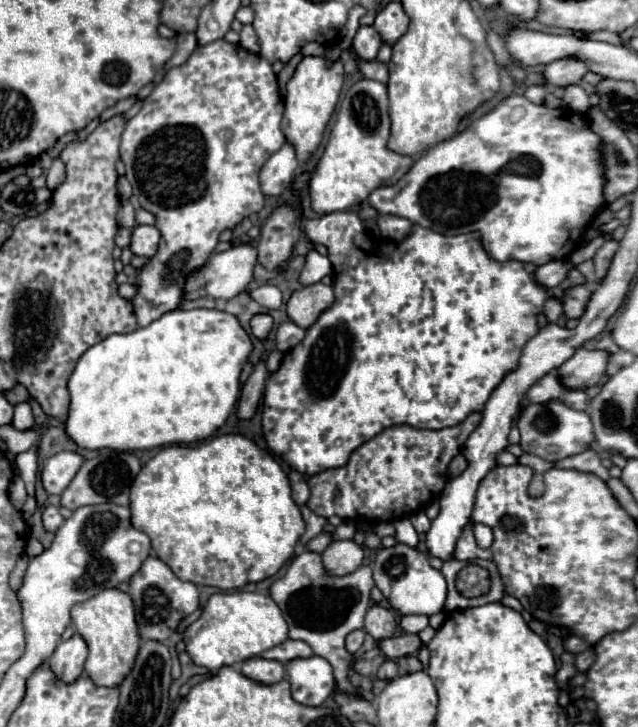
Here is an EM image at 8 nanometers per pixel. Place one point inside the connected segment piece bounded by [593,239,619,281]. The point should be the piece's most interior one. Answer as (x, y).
(603, 257)

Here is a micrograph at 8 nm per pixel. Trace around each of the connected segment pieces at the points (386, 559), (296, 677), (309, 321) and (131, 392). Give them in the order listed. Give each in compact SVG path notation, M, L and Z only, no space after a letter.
M395 545L391 549L381 549L373 565L375 585L389 601L397 615L435 615L441 613L447 599L447 583L441 571L429 565L425 553L411 549L407 545Z
M309 657L287 663L291 693L303 705L321 705L337 687L333 669L323 657Z
M315 283L291 295L287 303L287 313L289 313L289 319L295 321L299 327L309 329L317 321L317 317L333 305L333 301L335 301L333 287Z
M191 309L191 311L169 311L165 315L161 315L157 321L153 321L147 327L139 327L133 333L127 335L111 335L105 341L93 345L91 349L87 349L83 353L83 357L77 361L77 367L73 371L73 375L69 377L69 393L71 393L71 407L69 407L69 417L65 421L65 429L67 435L85 449L115 449L115 451L137 451L137 449L153 449L153 447L161 447L161 445L171 445L171 443L195 443L195 441L203 441L207 437L211 437L231 415L239 393L241 393L241 381L239 375L243 371L243 365L247 363L249 355L253 351L253 341L249 337L249 333L241 327L241 323L237 321L235 315L219 311L219 309Z

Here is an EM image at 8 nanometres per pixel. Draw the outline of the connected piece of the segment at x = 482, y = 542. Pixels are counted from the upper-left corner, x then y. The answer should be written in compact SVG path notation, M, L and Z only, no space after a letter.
M474 523L473 532L476 537L476 541L481 548L488 548L491 546L494 539L491 528L480 523Z

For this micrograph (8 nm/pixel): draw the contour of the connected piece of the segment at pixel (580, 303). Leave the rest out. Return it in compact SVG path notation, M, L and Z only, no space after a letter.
M585 283L585 285L577 285L577 287L567 289L567 293L563 297L563 309L569 319L579 319L583 315L595 287L597 287L597 283Z

